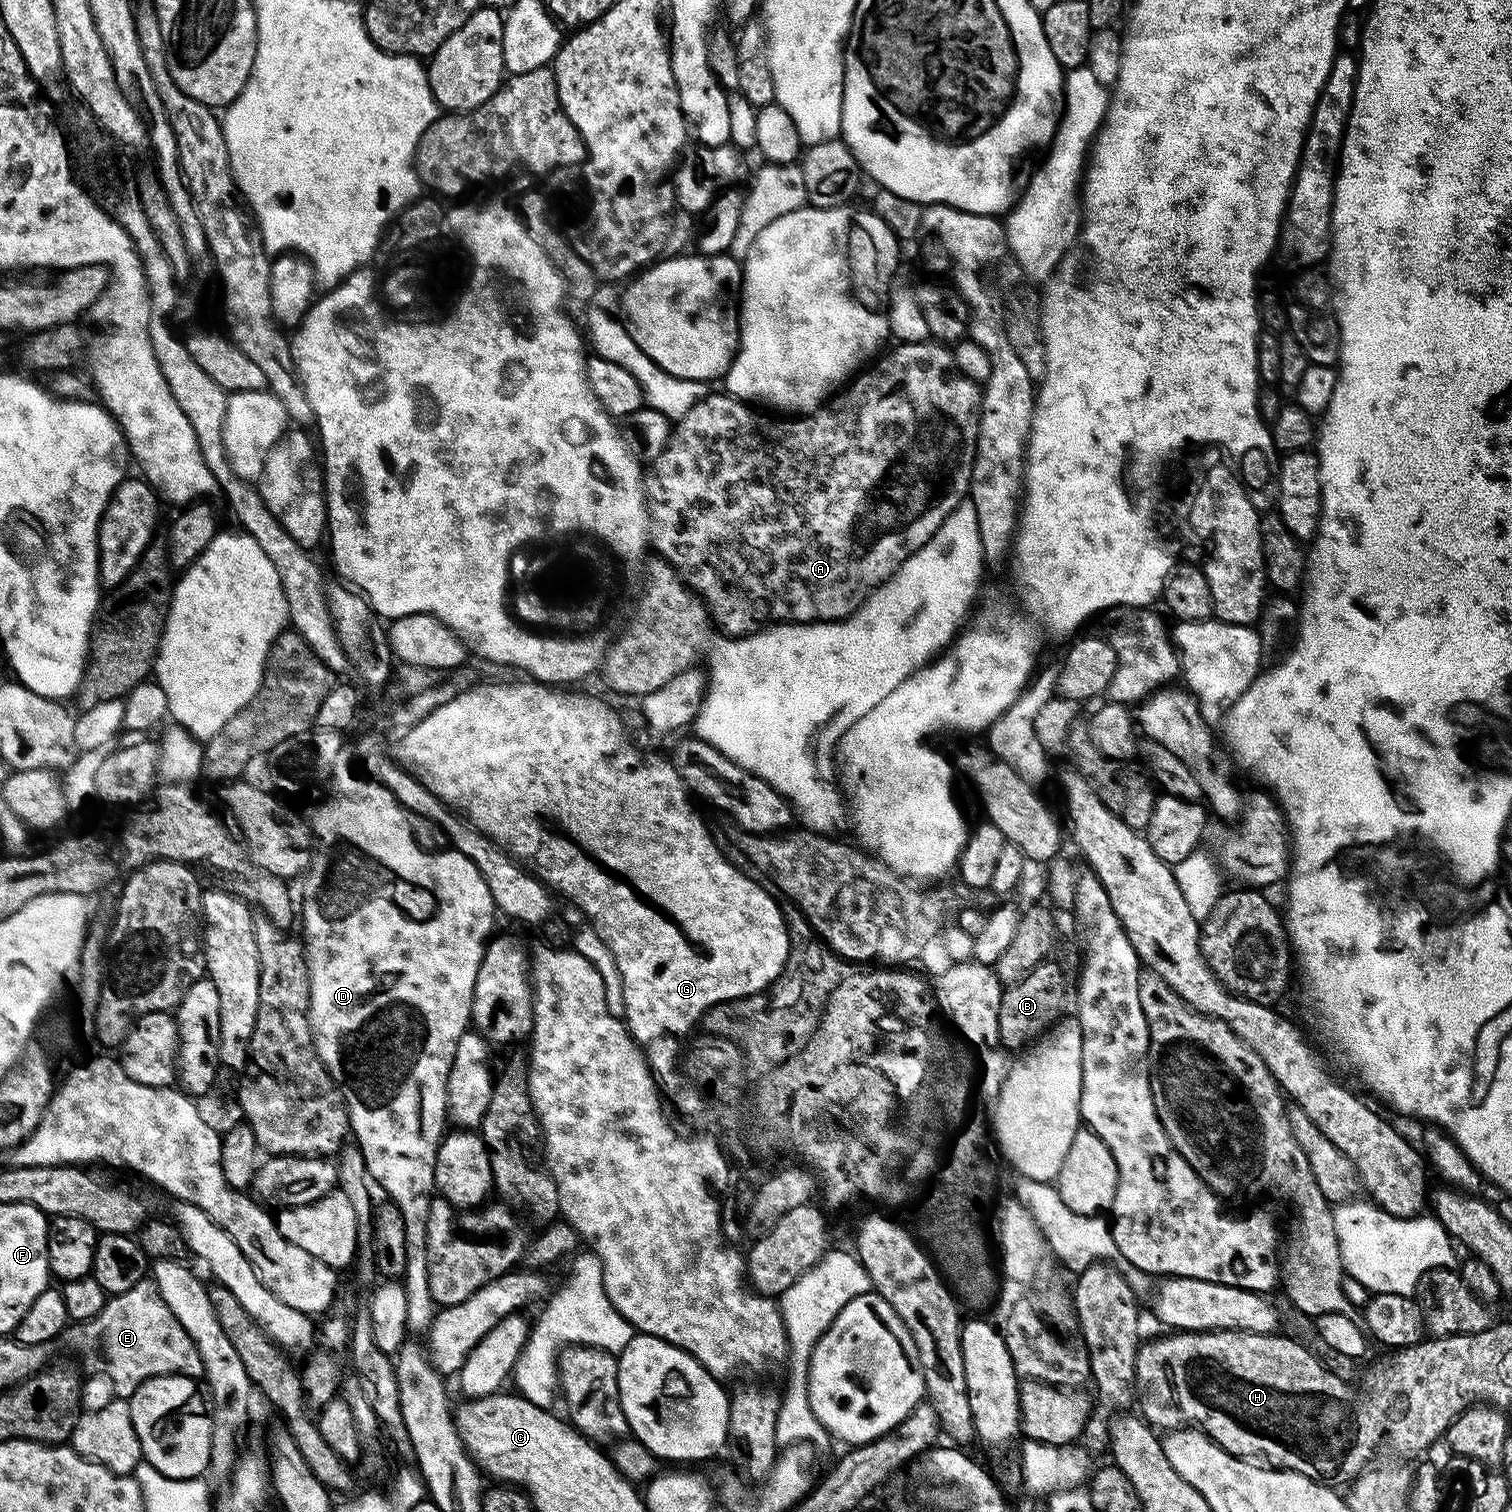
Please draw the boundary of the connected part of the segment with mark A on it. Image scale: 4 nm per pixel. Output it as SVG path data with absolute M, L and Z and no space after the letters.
M918 340L900 342L895 346L897 348L893 352L886 353L884 357L881 355L875 363L865 367L860 384L856 384L852 392L844 392L844 396L840 396L840 400L836 400L832 408L824 408L820 416L800 414L795 418L788 418L792 420L775 420L772 417L774 415L765 414L753 406L736 404L734 396L723 390L713 391L703 396L682 419L675 421L666 450L662 450L662 454L658 454L658 458L647 465L644 473L644 498L648 509L651 551L659 559L671 564L681 580L704 601L715 627L717 624L724 631L721 633L725 637L747 636L757 631L758 626L768 626L773 622L814 624L839 620L855 612L870 590L888 579L888 560L892 566L899 565L906 552L904 547L908 544L908 536L904 531L927 510L928 492L936 496L940 491L952 492L963 484L965 487L972 471L972 457L976 454L981 385L956 369L952 348L943 343Z

